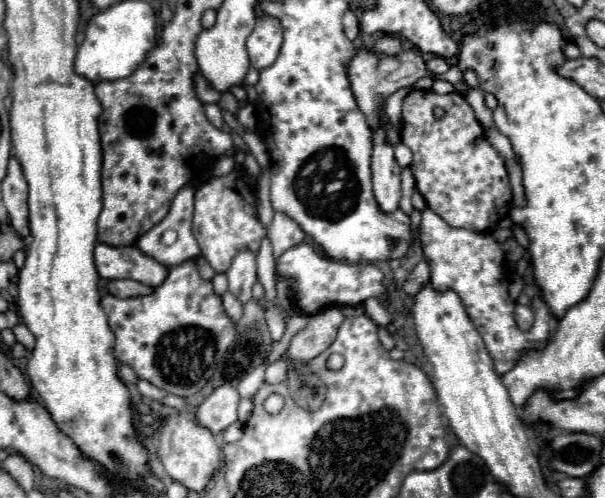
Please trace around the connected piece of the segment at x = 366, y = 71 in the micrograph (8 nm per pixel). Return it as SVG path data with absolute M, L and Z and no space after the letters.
M359 48L355 52L355 56L349 60L347 76L349 76L351 90L353 90L353 96L357 100L357 106L365 114L367 124L369 124L371 129L379 128L379 110L381 110L381 104L387 100L387 96L391 96L395 90L399 90L403 86L415 84L423 76L429 76L433 80L437 80L437 78L447 80L447 82L451 82L455 86L457 92L463 92L463 94L467 94L467 90L469 90L469 86L463 80L463 72L457 66L451 66L445 74L433 76L433 74L427 72L425 60L415 50L407 50L407 52L401 52L401 54L395 54L395 56L385 56L385 54L379 54L379 52L371 52L371 50Z

